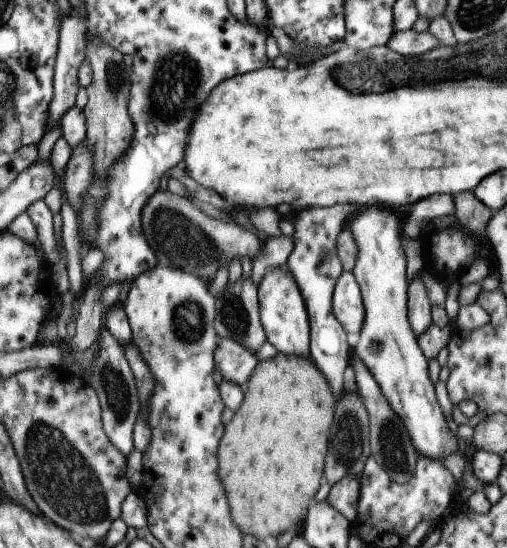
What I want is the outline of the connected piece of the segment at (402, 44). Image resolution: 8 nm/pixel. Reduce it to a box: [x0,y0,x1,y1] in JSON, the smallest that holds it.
[385,27,441,57]

